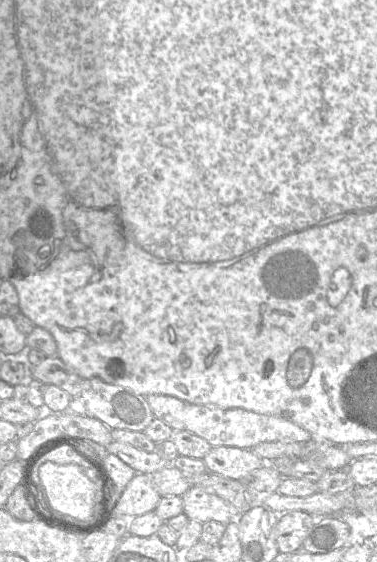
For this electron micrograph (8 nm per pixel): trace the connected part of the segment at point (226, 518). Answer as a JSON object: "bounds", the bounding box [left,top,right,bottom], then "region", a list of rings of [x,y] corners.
{"bounds":[182,486,241,525],"region":[[[192,486],[182,498],[183,513],[190,520],[201,523],[217,521],[227,525],[232,521],[238,522],[238,516],[241,516],[237,515],[222,498],[198,486]]]}

